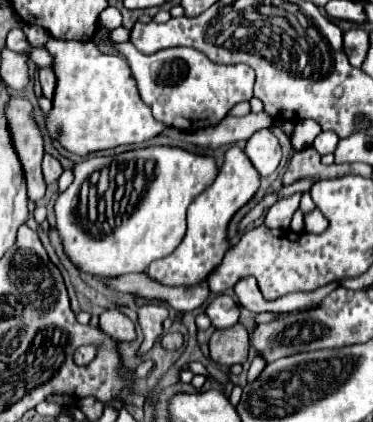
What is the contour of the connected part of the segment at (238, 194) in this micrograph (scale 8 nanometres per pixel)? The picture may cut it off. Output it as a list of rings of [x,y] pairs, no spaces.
[[[233,145],[225,153],[225,163],[213,185],[205,189],[201,195],[197,195],[195,201],[189,205],[185,239],[175,249],[175,253],[171,253],[165,259],[153,261],[145,269],[147,277],[161,285],[171,285],[171,287],[193,287],[205,281],[229,251],[229,241],[227,241],[229,221],[243,205],[247,205],[253,199],[257,189],[259,189],[259,173],[255,173],[255,167],[251,165],[249,157],[237,145]]]

